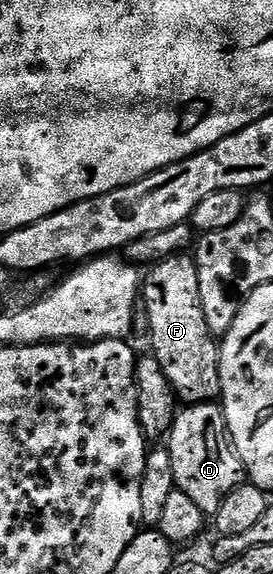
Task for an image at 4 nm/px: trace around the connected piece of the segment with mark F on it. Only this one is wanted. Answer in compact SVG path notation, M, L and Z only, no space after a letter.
M181 252L179 254L171 254L168 258L163 258L151 267L149 274L145 273L142 278L142 298L144 294L144 314L148 317L148 334L152 337L152 348L150 354L158 360L165 372L169 384L173 388L173 392L177 399L184 404L195 404L198 402L215 403L220 396L220 347L218 345L217 335L210 332L210 328L206 324L206 312L202 312L202 296L198 292L198 268L196 267L196 259L191 253Z

